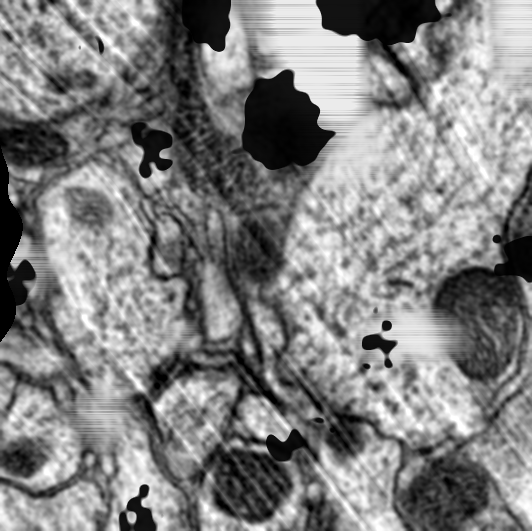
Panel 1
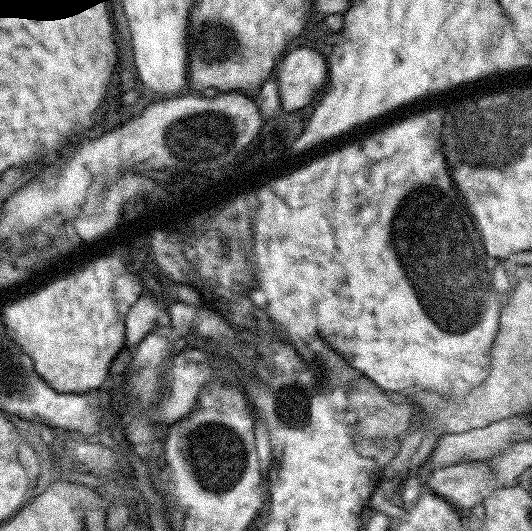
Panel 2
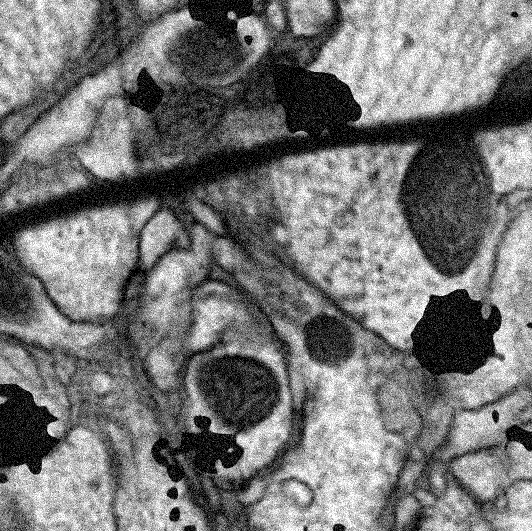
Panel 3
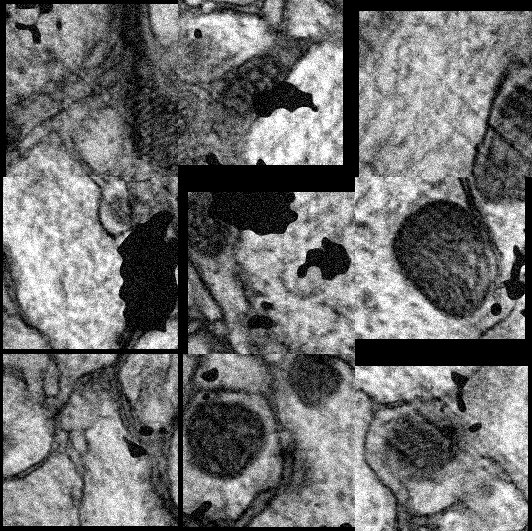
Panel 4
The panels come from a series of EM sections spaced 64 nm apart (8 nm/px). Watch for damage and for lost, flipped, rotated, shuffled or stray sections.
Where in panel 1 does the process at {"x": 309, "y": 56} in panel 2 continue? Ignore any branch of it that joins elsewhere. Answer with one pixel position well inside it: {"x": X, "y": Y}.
{"x": 380, "y": 80}

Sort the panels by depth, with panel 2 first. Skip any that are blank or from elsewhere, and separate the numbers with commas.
2, 3, 4, 1

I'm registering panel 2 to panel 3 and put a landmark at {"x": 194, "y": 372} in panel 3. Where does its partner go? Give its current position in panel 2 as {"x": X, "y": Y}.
{"x": 175, "y": 440}

